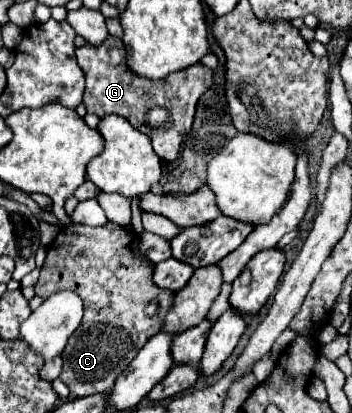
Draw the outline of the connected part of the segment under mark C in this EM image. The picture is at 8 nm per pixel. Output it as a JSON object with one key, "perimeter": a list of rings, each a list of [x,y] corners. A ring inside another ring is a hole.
{"perimeter":[[[111,221],[101,227],[71,223],[63,227],[49,245],[35,293],[47,299],[47,295],[55,291],[71,289],[79,293],[85,303],[81,327],[71,335],[61,355],[63,371],[59,377],[77,397],[109,393],[135,353],[149,337],[161,331],[175,293],[155,285],[153,269],[155,263],[139,249],[139,235]],[[151,299],[161,301],[161,311],[155,317],[147,317],[143,311],[145,303]]]}

